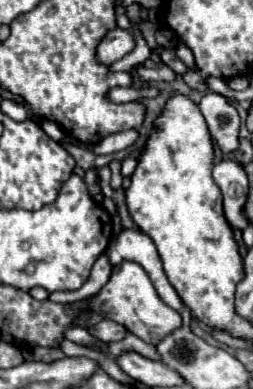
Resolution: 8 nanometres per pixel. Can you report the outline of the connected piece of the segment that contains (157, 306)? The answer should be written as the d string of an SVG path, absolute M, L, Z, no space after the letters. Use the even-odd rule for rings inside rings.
M132 262L112 268L108 284L88 302L88 308L122 324L126 330L130 330L148 344L158 344L168 334L182 328L182 316L176 310L168 308L168 304L164 304L160 296L156 296L156 288L152 288L152 280L148 280L144 268Z

